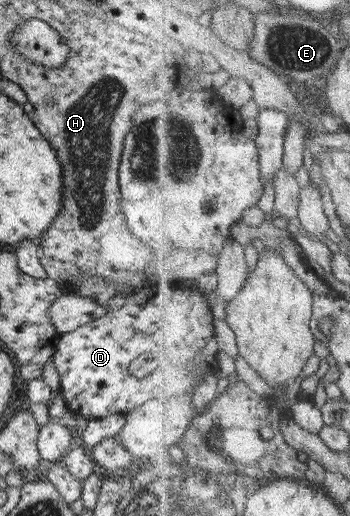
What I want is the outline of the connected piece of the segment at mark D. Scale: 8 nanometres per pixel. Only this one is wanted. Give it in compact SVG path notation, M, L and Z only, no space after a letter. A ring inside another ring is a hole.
M78 275L76 278L76 284L72 284L72 290L67 294L73 294L78 297L84 297L90 299L90 301L99 304L106 308L107 312L104 316L97 318L90 322L90 324L82 325L78 329L67 332L66 334L59 335L58 342L55 343L55 347L52 354L52 363L59 376L59 394L67 408L74 414L80 414L86 418L97 419L100 417L110 416L110 414L126 414L133 408L140 406L144 401L154 396L160 396L160 394L172 394L170 397L177 397L178 395L192 395L194 388L196 388L196 367L194 364L200 362L200 350L211 345L211 341L214 339L214 316L212 316L212 310L210 310L210 304L208 304L208 298L199 292L198 290L180 290L180 288L161 289L160 287L152 288L134 288L130 290L128 285L108 284L104 282L104 279L98 275ZM130 362L136 362L136 372L134 374L128 373L128 365Z

